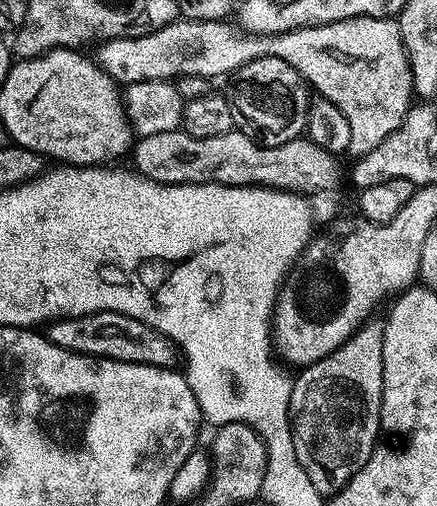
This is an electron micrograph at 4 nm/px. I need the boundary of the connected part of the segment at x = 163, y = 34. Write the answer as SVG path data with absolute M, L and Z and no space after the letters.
M180 17L154 33L129 39L109 39L108 42L99 44L98 62L117 84L127 85L155 79L176 81L179 80L179 75L201 75L204 79L212 79L215 75L228 77L239 67L255 59L271 55L285 59L319 98L342 109L342 117L346 117L346 122L350 125L348 151L356 157L370 153L370 149L382 145L387 135L394 133L394 129L402 125L409 107L413 106L412 70L402 41L400 24L395 18L354 17L330 25L303 27L297 31L288 31L285 35L274 36L241 33L237 26L231 27L230 24L228 21L198 21Z

